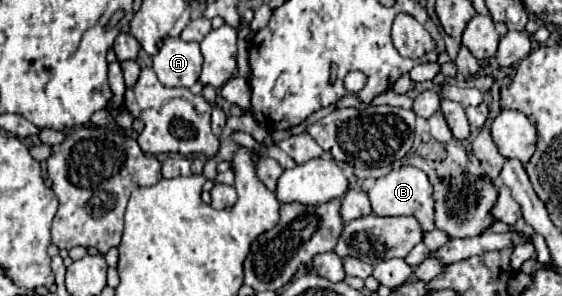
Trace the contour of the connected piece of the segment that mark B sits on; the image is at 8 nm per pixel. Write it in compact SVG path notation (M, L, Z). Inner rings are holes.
M403 166L399 170L391 170L387 176L377 178L373 188L367 192L371 200L371 208L375 216L413 216L421 224L423 234L431 232L435 228L433 224L433 188L431 182L427 180L427 174L413 168L413 166Z

